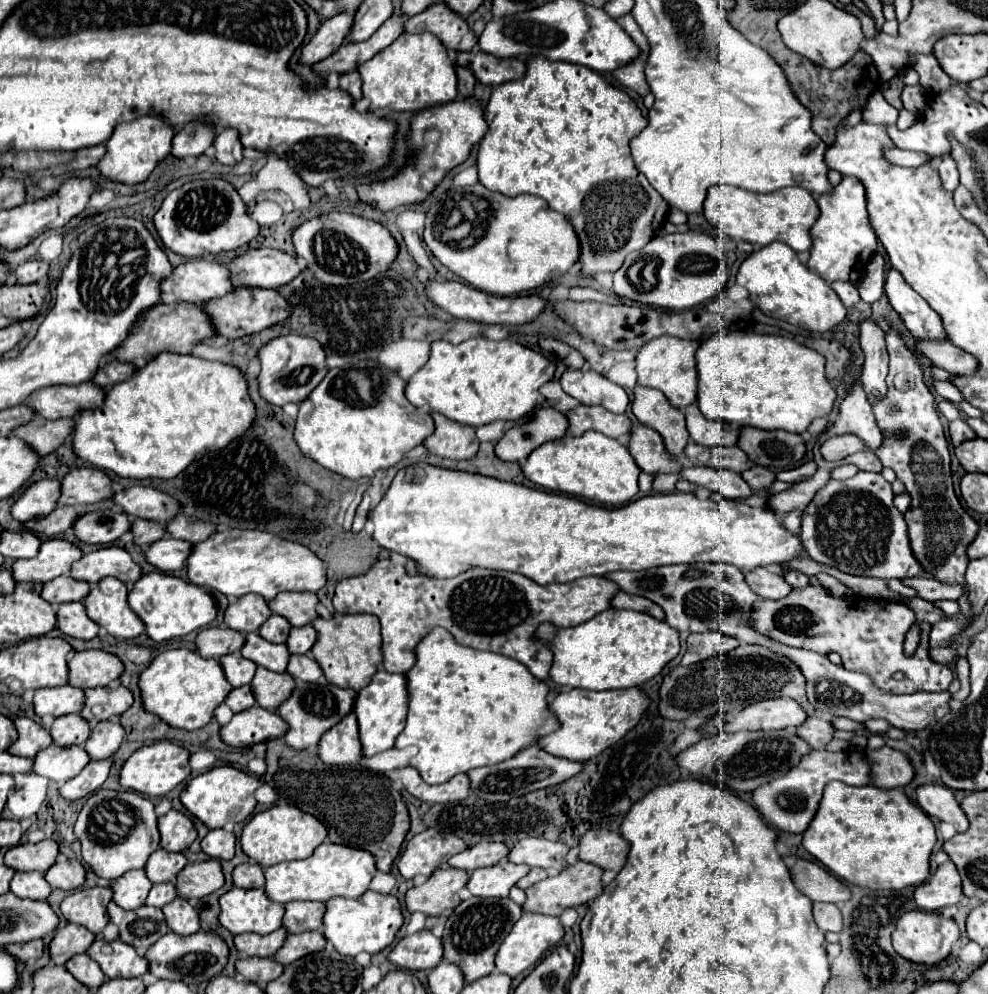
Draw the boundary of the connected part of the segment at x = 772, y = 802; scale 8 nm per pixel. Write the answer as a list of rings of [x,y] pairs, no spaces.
[[[825,749],[811,751],[803,755],[801,761],[793,765],[783,777],[757,787],[757,791],[753,791],[753,803],[769,827],[773,827],[775,831],[797,835],[797,833],[803,833],[809,827],[811,819],[815,817],[823,787],[829,781],[841,781],[845,785],[861,787],[871,783],[869,773],[871,769],[867,767],[867,757],[859,749],[845,749],[839,753],[831,753]]]

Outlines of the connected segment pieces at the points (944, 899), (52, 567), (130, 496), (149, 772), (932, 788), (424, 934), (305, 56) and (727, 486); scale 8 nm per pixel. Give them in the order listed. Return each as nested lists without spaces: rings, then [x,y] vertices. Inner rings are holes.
[[[951,861],[939,865],[933,877],[915,889],[915,903],[923,911],[937,911],[963,899],[961,877]]]
[[[47,539],[41,543],[35,557],[13,563],[13,579],[27,583],[47,583],[59,575],[69,575],[71,563],[81,557],[83,553],[77,545],[63,539]]]
[[[141,485],[127,487],[115,493],[111,501],[117,503],[123,509],[123,513],[127,513],[133,519],[135,517],[149,519],[161,525],[165,525],[167,519],[173,519],[179,511],[179,505],[175,503],[175,499],[171,499],[169,495],[163,495],[153,487],[141,487]]]
[[[157,741],[153,745],[145,745],[137,749],[123,765],[119,773],[119,785],[131,791],[137,791],[145,797],[163,797],[173,787],[177,787],[181,781],[189,777],[189,751],[181,745],[175,745],[171,741]]]
[[[937,783],[917,787],[917,805],[929,817],[935,817],[939,821],[947,821],[947,823],[955,825],[955,829],[959,833],[967,831],[967,827],[969,827],[969,821],[963,815],[961,807],[949,787],[943,787]]]
[[[419,931],[415,935],[407,935],[389,951],[387,959],[397,969],[429,971],[443,959],[439,937],[435,937],[431,931]]]
[[[339,13],[331,19],[327,19],[317,35],[303,47],[301,53],[301,63],[313,65],[323,59],[327,59],[333,51],[337,51],[349,37],[353,27],[353,15],[351,13]]]
[[[683,467],[679,475],[695,485],[721,493],[725,499],[741,499],[753,495],[751,487],[747,487],[747,483],[743,483],[741,475],[735,471],[713,467]]]

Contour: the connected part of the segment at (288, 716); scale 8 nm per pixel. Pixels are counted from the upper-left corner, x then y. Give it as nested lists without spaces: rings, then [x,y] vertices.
[[[323,677],[317,683],[305,683],[305,681],[297,681],[295,689],[291,691],[289,699],[285,699],[279,707],[277,713],[281,715],[281,719],[289,725],[287,733],[285,733],[285,743],[293,749],[311,749],[317,747],[321,735],[325,731],[329,731],[335,723],[339,723],[345,715],[349,715],[353,711],[353,703],[355,703],[355,691],[353,689],[341,689],[329,681],[325,681]]]

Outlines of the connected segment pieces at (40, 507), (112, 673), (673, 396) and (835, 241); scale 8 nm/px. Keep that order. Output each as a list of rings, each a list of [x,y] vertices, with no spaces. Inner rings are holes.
[[[43,479],[31,483],[11,505],[13,519],[25,523],[39,515],[49,515],[59,499],[59,481]]]
[[[77,651],[69,663],[69,685],[79,689],[109,685],[123,673],[119,657],[105,651]]]
[[[659,337],[645,343],[637,353],[637,385],[653,387],[665,393],[673,407],[685,409],[697,399],[697,369],[695,369],[695,351],[699,341],[683,341],[675,337]]]
[[[843,177],[841,183],[829,195],[821,195],[817,199],[817,205],[819,217],[809,231],[813,245],[809,251],[807,267],[827,283],[833,281],[857,283],[863,273],[863,267],[867,265],[867,259],[871,259],[871,255],[877,249],[877,237],[869,223],[863,183],[855,177]]]

